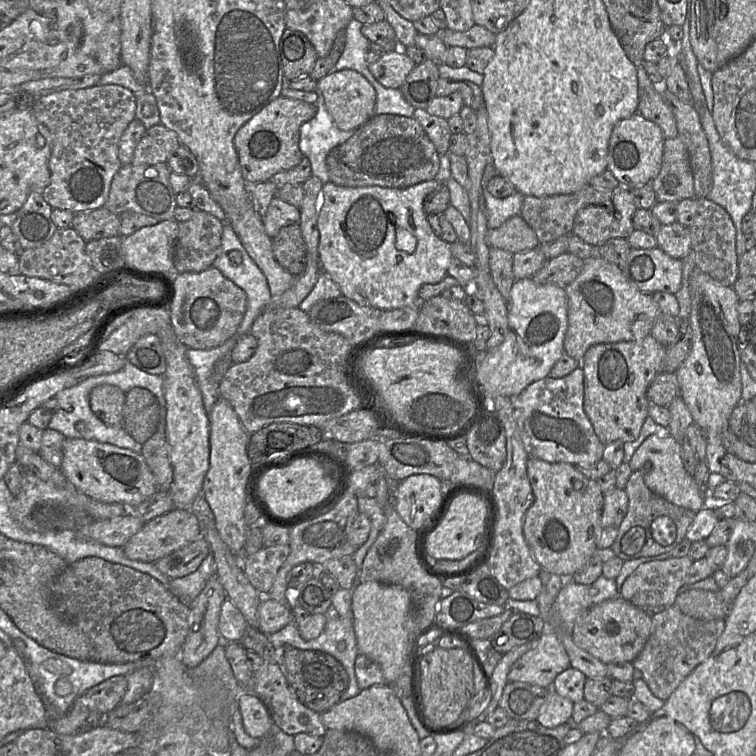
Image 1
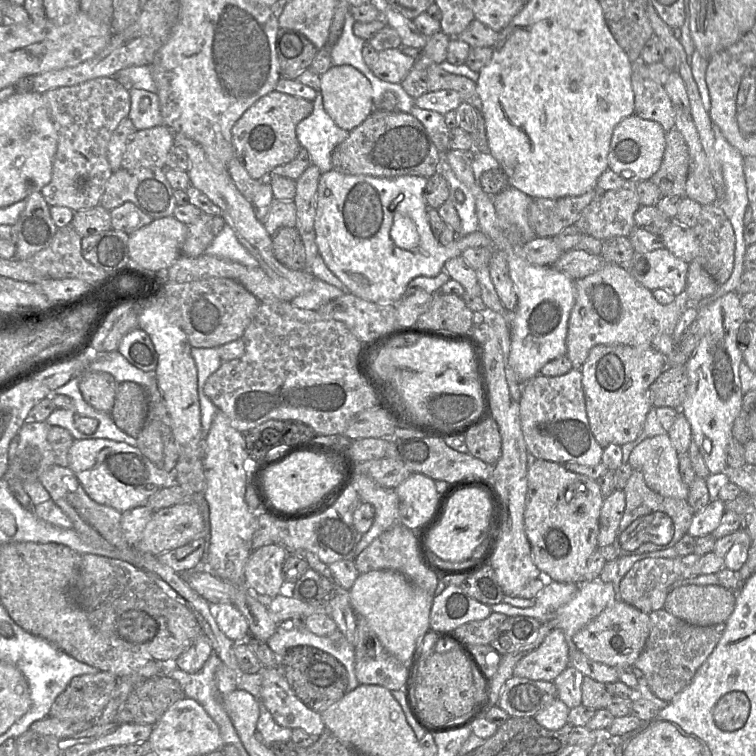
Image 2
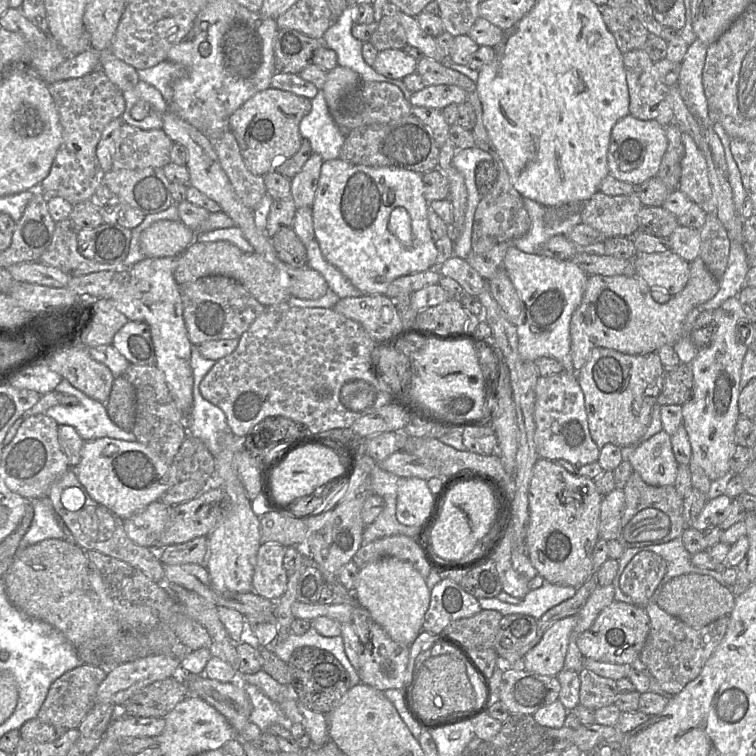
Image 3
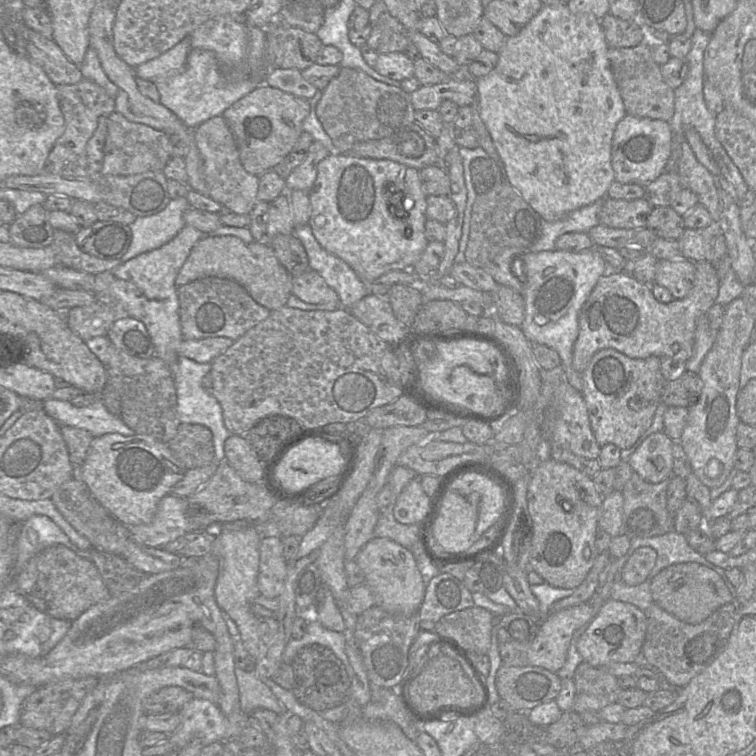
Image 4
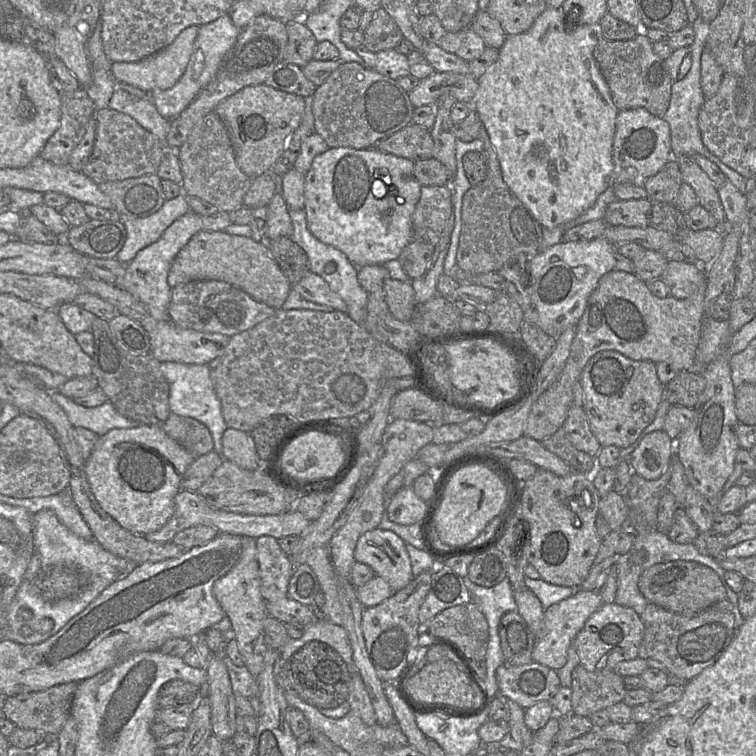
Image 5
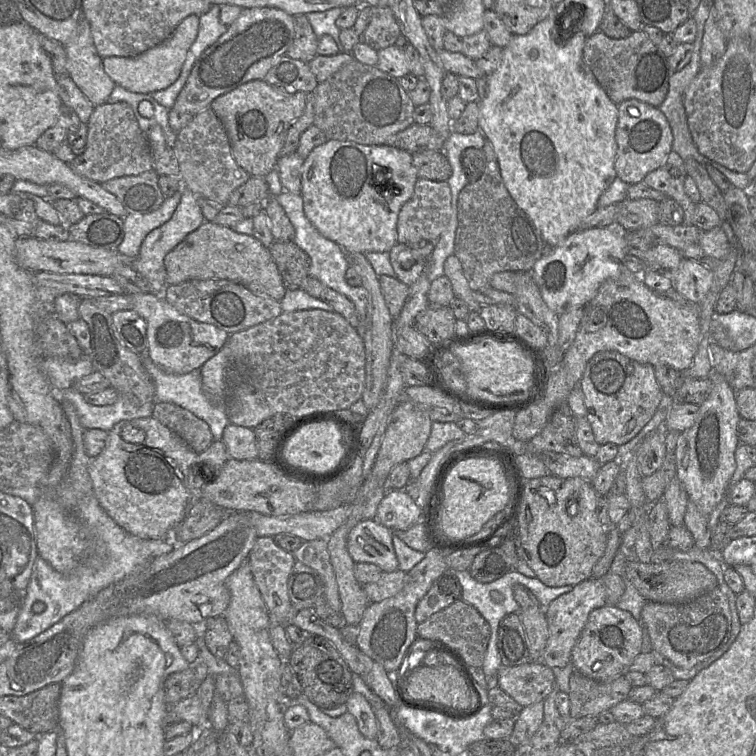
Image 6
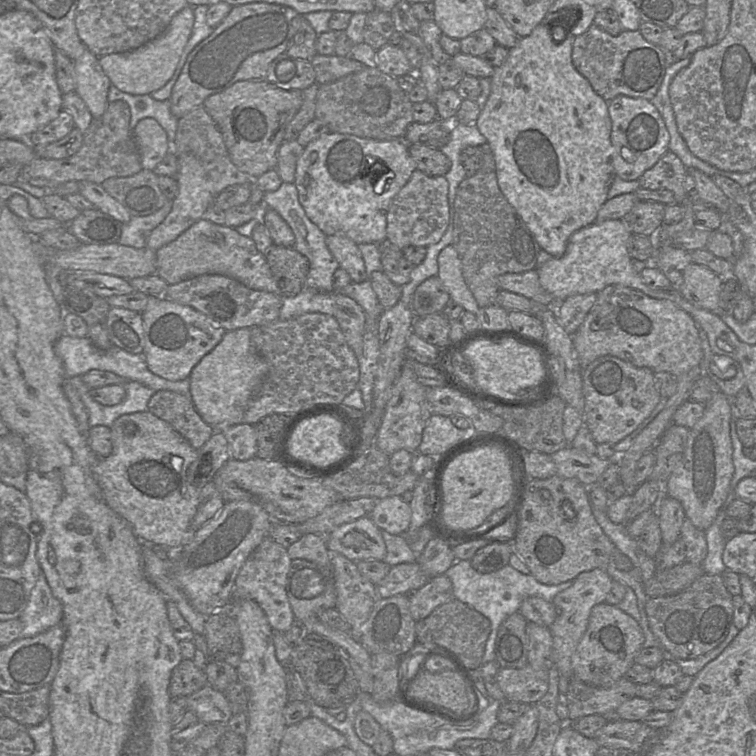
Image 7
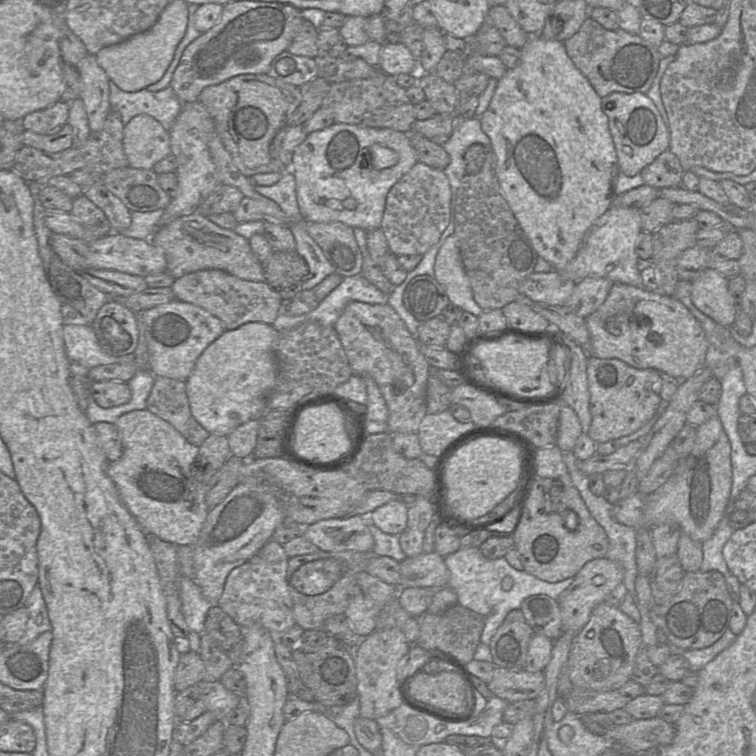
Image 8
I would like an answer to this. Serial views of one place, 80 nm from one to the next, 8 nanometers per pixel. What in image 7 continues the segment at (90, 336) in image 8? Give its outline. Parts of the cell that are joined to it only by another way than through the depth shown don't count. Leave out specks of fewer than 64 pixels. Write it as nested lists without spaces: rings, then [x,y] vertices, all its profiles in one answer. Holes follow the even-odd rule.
[[[62,334],[57,340],[54,346],[54,351],[62,362],[66,379],[70,379],[74,376],[82,376],[91,370],[104,370],[120,375],[128,381],[137,381],[152,389],[154,392],[168,390],[191,396],[189,377],[184,380],[170,381],[153,374],[146,364],[143,352],[141,354],[131,354],[115,346],[102,351],[93,345],[89,337],[75,338],[66,334]]]

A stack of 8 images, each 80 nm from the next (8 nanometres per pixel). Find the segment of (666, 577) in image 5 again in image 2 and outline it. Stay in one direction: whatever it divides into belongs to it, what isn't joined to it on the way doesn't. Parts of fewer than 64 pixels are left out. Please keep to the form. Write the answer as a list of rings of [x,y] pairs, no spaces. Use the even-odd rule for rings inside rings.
[[[687,584],[673,588],[664,609],[696,626],[726,622],[736,603],[736,593],[721,585]]]

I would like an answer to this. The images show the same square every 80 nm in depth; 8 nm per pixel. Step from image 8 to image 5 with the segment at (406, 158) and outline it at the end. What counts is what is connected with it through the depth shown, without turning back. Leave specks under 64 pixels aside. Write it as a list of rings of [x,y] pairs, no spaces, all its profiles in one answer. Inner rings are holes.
[[[329,148],[317,155],[305,176],[305,211],[309,230],[321,242],[342,251],[358,268],[398,260],[402,250],[413,241],[412,216],[421,195],[422,185],[415,177],[414,166],[413,160],[377,148]]]

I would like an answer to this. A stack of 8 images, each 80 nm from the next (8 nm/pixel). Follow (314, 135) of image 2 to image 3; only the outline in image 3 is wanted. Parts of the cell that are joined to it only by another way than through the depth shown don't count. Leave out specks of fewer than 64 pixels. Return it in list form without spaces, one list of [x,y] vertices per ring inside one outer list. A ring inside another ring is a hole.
[[[322,90],[311,100],[311,111],[299,124],[303,139],[310,142],[312,151],[322,156],[324,161],[339,158],[346,134],[335,123]]]

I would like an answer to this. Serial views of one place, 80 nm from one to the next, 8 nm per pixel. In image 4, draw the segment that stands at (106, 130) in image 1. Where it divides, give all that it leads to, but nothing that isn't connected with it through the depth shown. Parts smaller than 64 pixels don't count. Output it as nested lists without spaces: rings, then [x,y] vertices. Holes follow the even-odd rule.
[[[86,79],[75,84],[56,87],[65,130],[50,151],[45,170],[65,179],[96,179],[97,176],[90,174],[88,168],[86,145],[98,126],[99,118],[115,111],[115,98],[110,97],[98,84]]]

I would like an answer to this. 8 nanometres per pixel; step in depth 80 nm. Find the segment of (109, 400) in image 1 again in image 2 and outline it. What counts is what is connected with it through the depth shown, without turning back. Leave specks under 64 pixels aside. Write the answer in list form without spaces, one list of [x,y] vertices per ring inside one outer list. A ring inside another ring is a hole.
[[[85,371],[79,376],[79,390],[94,409],[109,413],[113,408],[118,382],[107,372]]]

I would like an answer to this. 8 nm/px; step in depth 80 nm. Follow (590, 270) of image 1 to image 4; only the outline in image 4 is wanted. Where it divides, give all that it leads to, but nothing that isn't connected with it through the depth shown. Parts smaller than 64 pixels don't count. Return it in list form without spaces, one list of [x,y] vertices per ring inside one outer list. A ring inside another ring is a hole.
[[[705,260],[697,261],[694,265],[695,278],[692,289],[684,298],[673,299],[669,303],[656,300],[650,285],[639,282],[621,271],[609,269],[604,276],[598,279],[581,308],[578,319],[579,331],[573,349],[574,369],[579,373],[583,372],[593,355],[606,348],[615,349],[630,358],[667,356],[685,364],[692,355],[697,321],[701,316],[706,315],[709,308],[715,303],[720,286],[716,266]]]

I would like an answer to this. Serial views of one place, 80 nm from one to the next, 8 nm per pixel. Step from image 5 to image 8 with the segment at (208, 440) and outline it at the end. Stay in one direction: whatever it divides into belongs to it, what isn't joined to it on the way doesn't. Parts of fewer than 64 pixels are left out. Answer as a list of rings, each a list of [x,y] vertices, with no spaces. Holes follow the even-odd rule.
[[[155,376],[147,409],[174,426],[193,445],[200,447],[210,435],[191,413],[184,380]]]

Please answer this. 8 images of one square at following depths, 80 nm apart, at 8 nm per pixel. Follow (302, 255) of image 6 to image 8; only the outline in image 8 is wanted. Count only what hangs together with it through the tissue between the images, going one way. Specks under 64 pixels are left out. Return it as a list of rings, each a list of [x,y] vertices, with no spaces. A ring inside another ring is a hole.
[[[296,250],[273,251],[262,264],[265,282],[280,294],[283,301],[289,301],[302,291],[309,267]]]

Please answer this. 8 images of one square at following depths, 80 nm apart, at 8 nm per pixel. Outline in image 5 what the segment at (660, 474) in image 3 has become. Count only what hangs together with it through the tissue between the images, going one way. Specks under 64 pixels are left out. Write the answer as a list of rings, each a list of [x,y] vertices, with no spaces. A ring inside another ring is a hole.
[[[664,429],[643,437],[629,457],[633,473],[647,480],[656,480],[670,466],[675,455],[675,440]]]

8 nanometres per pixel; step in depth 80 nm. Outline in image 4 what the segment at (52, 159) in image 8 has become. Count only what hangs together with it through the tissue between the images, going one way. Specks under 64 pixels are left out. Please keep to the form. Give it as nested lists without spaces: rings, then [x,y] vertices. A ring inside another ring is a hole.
[[[117,111],[107,116],[107,138],[100,175],[135,175],[162,171],[171,158],[169,135],[144,124],[131,122]]]

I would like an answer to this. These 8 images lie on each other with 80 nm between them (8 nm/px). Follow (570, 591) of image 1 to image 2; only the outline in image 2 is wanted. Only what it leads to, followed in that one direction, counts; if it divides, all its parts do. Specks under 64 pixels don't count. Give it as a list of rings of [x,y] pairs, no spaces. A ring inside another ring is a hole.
[[[597,578],[576,584],[578,584],[578,591],[575,597],[559,607],[553,613],[553,617],[543,621],[550,623],[553,629],[563,630],[571,653],[576,651],[572,637],[616,601],[612,582],[603,582]]]

